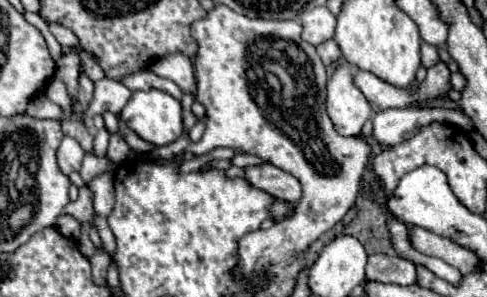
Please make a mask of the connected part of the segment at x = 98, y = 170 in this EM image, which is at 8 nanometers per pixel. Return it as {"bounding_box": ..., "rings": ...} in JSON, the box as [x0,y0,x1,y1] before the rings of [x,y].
{"bounding_box":[79,153,118,183],"rings":[[[87,153],[85,159],[83,159],[83,167],[81,167],[79,173],[81,173],[83,181],[89,183],[93,177],[97,177],[97,175],[101,175],[101,173],[105,173],[105,171],[113,171],[113,169],[117,169],[117,167],[118,165],[111,163],[107,157],[95,157],[95,155]]]}

